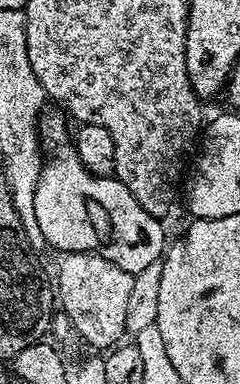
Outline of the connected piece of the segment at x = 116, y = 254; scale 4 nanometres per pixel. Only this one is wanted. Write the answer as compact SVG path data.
M60 111L57 112L50 116L48 113L43 120L43 132L47 137L48 147L49 144L53 147L54 156L50 164L48 161L42 167L41 177L35 186L35 222L39 222L42 241L46 245L53 244L57 240L57 232L69 232L69 240L73 243L70 244L72 251L98 252L100 256L107 258L107 262L115 262L115 266L134 274L146 266L158 263L167 248L165 228L161 225L164 223L158 217L147 214L147 210L143 210L143 206L135 202L135 194L131 194L131 190L127 190L121 180L113 176L96 176L86 170L70 143L70 133L65 133L66 117Z

